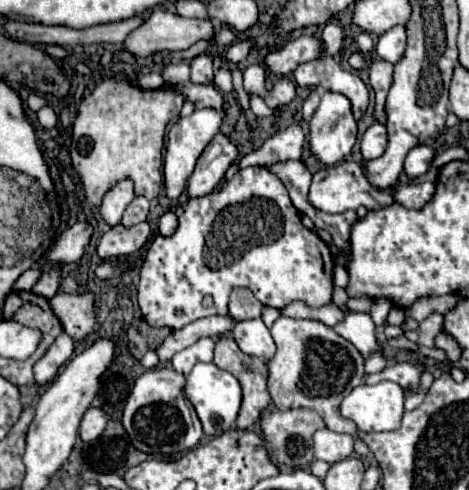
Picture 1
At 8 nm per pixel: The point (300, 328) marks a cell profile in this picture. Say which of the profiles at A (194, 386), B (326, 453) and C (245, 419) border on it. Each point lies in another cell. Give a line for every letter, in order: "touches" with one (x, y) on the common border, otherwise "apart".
A: apart
B: touches (343, 433)
C: touches (267, 383)

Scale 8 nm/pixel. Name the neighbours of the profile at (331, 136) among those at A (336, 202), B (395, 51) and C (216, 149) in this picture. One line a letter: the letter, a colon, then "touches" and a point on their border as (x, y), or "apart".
A: touches (336, 163)
B: apart
C: apart

